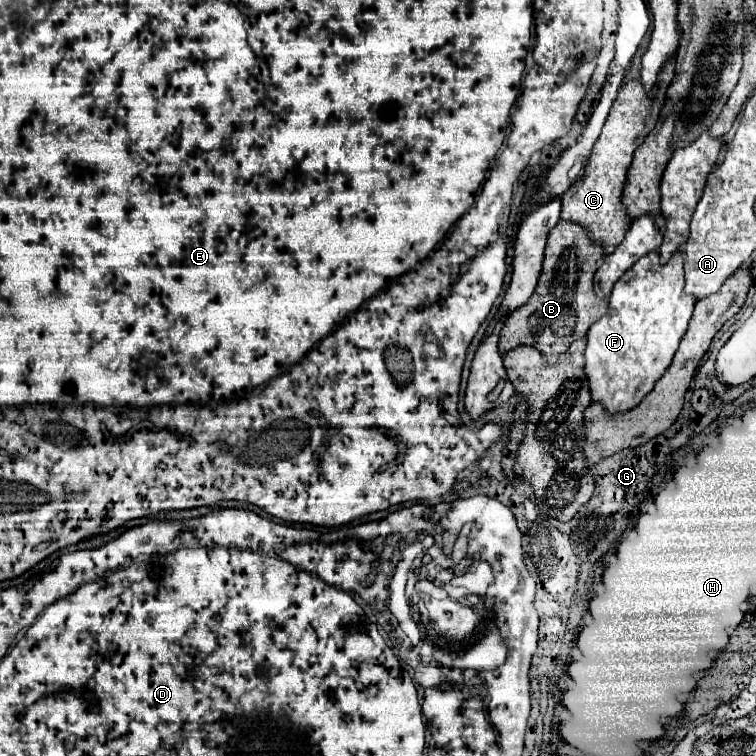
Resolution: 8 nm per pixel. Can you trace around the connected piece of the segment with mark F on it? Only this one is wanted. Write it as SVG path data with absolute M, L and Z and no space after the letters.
M651 251L649 255L641 257L629 271L625 271L625 275L615 283L613 293L609 297L609 311L597 323L591 325L587 333L587 349L585 349L585 375L589 381L591 401L601 403L607 415L617 415L637 407L673 361L673 355L687 331L695 305L695 299L687 295L683 287L685 287L685 279L683 279L681 251L675 253L667 265L661 265L659 255Z

